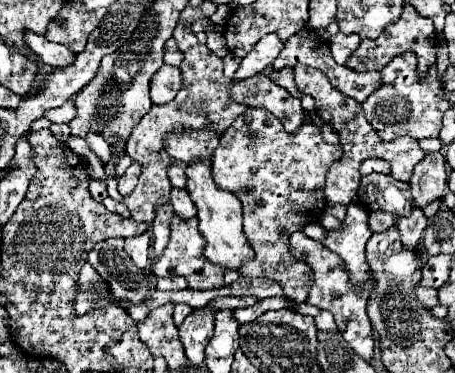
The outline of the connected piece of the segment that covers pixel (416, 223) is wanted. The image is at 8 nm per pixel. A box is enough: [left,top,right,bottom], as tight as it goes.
[396,208,426,250]

